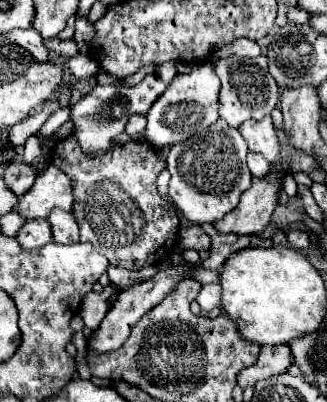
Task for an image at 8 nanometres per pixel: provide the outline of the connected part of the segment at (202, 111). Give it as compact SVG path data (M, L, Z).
M195 63L191 73L177 73L165 93L147 111L149 129L147 139L151 145L175 145L203 127L209 127L219 117L219 79L209 63Z

